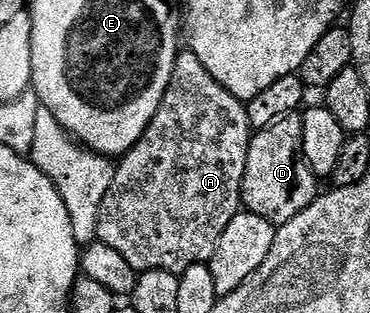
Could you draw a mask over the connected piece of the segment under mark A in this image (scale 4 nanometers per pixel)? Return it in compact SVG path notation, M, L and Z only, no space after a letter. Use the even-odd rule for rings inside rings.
M182 49L159 112L155 112L140 140L120 155L116 163L111 188L99 208L96 241L115 248L138 272L166 270L179 276L187 268L207 264L215 256L215 248L219 248L223 228L231 224L236 214L242 213L241 185L249 139L254 133L246 103L220 86L192 49Z

